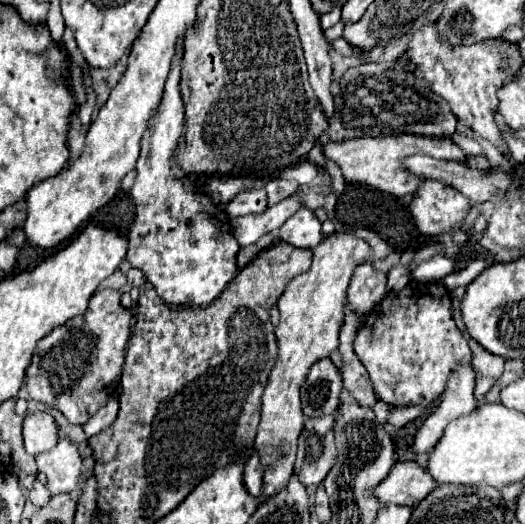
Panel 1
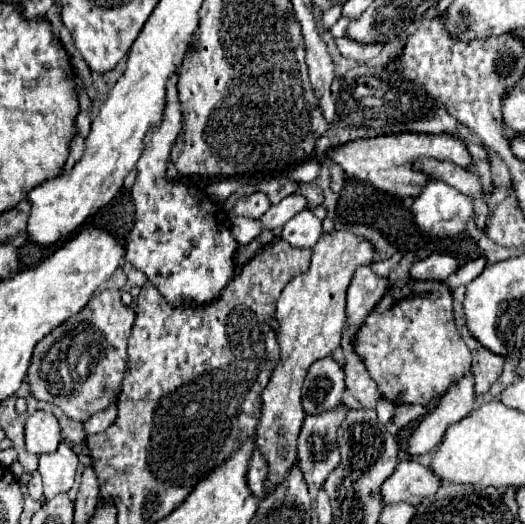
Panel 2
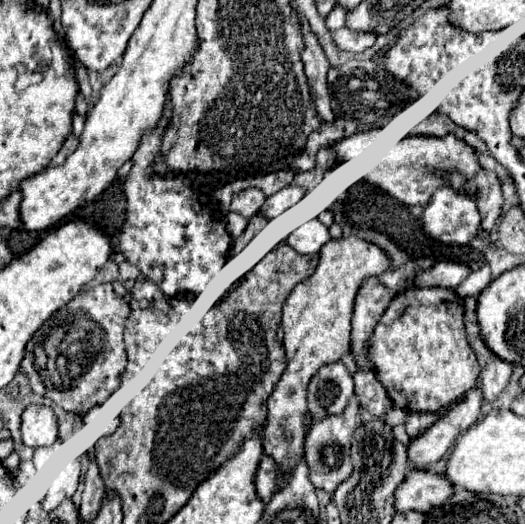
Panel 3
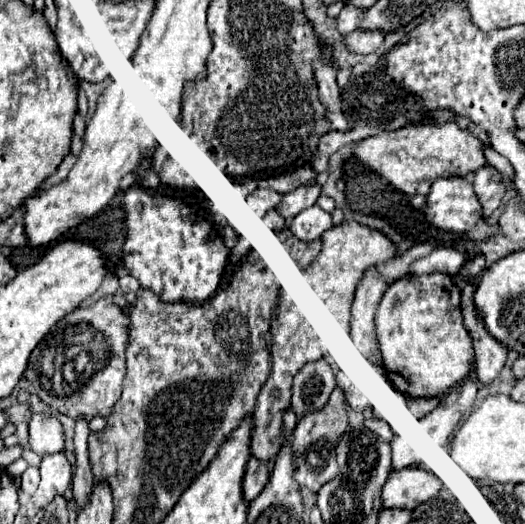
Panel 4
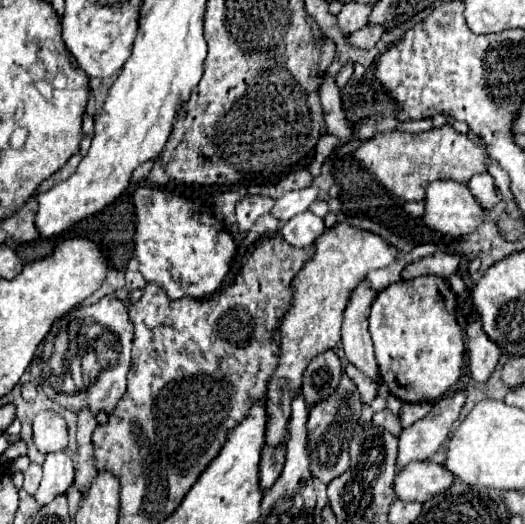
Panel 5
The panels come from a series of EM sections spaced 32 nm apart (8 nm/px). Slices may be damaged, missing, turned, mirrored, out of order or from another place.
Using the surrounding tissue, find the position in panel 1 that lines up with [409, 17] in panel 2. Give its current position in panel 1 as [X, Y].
[409, 17]

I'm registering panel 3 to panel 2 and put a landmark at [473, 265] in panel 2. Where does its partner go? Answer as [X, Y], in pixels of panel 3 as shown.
[482, 274]

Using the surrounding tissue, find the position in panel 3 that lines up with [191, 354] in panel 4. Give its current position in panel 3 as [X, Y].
[201, 354]

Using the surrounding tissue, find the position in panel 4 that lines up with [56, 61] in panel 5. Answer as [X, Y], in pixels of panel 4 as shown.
[48, 67]

